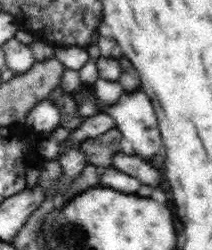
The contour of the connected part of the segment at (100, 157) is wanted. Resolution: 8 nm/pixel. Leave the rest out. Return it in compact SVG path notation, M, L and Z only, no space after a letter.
M115 128L102 133L97 138L87 138L80 142L81 151L86 155L86 163L101 169L112 165L113 154L121 153L119 142L122 133Z

